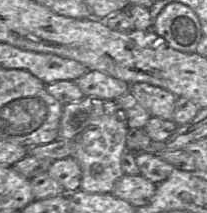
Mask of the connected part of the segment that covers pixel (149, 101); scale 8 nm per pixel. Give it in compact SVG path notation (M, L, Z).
M148 83L130 85L130 92L138 102L151 114L165 120L172 120L177 97L170 91Z

